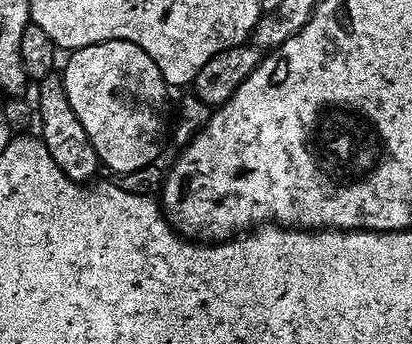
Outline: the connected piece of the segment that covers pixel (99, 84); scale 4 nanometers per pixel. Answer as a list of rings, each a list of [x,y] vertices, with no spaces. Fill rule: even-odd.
[[[108,40],[97,42],[73,51],[69,55],[66,67],[61,67],[60,77],[68,96],[68,104],[72,104],[72,112],[76,112],[76,120],[84,124],[84,132],[88,132],[88,140],[92,140],[92,148],[96,148],[96,156],[103,167],[115,170],[121,176],[136,172],[136,168],[155,165],[159,161],[158,153],[162,150],[162,133],[166,130],[166,93],[168,87],[162,79],[160,68],[156,68],[156,60],[131,42],[124,40]]]

